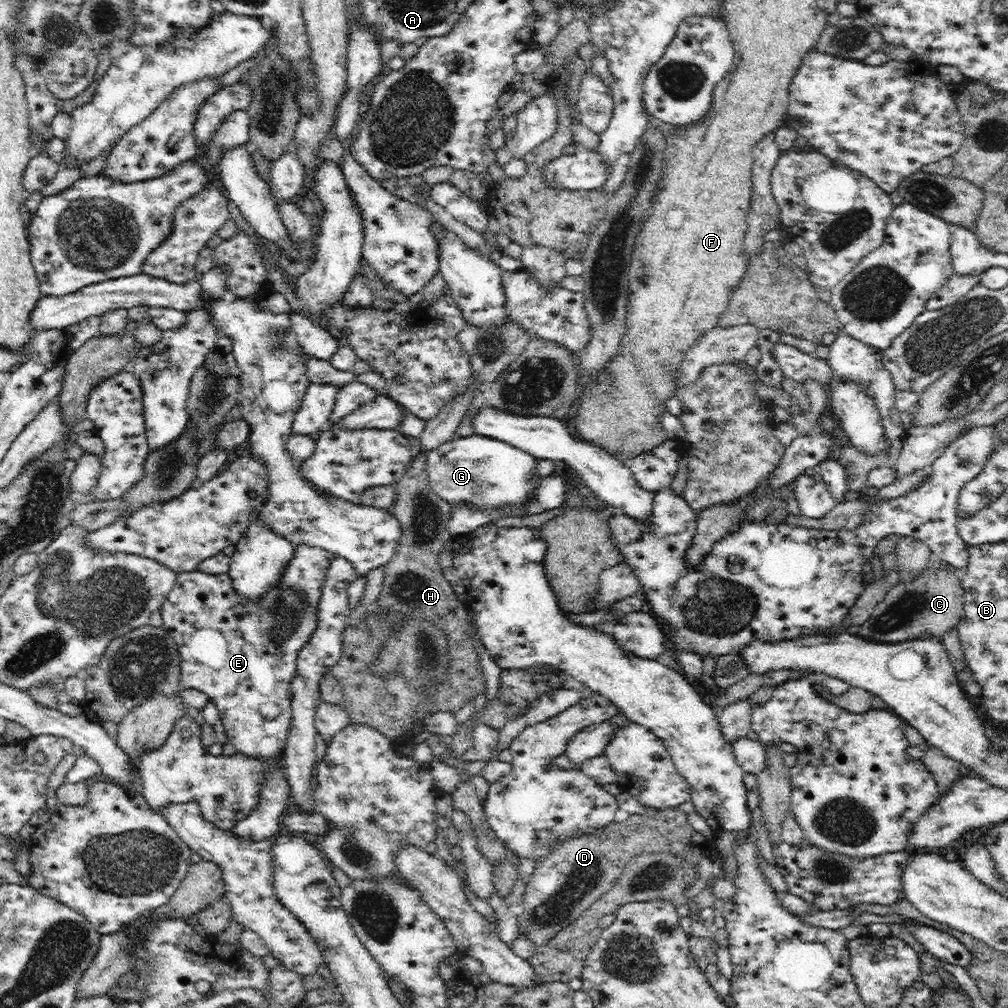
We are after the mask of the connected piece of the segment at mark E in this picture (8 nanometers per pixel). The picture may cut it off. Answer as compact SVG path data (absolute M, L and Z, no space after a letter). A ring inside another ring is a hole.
M298 544L295 546L294 556L292 560L286 566L286 570L284 570L284 574L282 574L282 578L280 578L280 582L274 586L274 588L270 588L268 592L266 592L266 596L262 596L260 598L260 602L251 602L251 600L247 600L241 594L238 594L237 590L234 590L234 587L231 585L231 578L229 573L205 573L200 570L194 570L190 572L176 573L176 580L172 590L168 593L166 600L161 604L161 616L163 620L162 630L170 633L170 637L174 638L176 645L178 645L178 650L181 656L181 675L180 680L183 684L183 688L194 688L196 690L200 690L200 692L205 692L209 698L214 701L214 704L218 707L218 713L220 713L220 719L222 719L222 725L224 725L224 730L228 735L229 742L234 744L238 753L245 754L250 758L261 758L265 764L265 769L263 770L263 776L261 778L261 788L259 790L259 799L255 809L249 814L248 817L243 818L241 821L238 821L232 831L240 838L247 840L247 842L262 842L262 840L268 838L270 836L274 836L278 833L278 826L280 826L280 816L285 811L292 809L292 803L290 801L290 783L288 783L288 779L286 778L285 765L280 763L280 754L283 754L286 746L286 738L288 738L288 732L290 730L291 722L292 722L292 711L291 711L291 695L290 695L290 685L292 679L295 677L297 671L297 656L302 648L306 647L310 638L312 638L312 634L317 625L317 614L319 609L319 602L321 599L321 588L329 567L331 560L334 560L336 554L331 553L330 551L320 550L317 546L308 546L306 544ZM264 702L278 702L280 704L280 710L282 710L282 714L276 718L276 720L266 720L262 714L260 714L260 706L264 704Z

